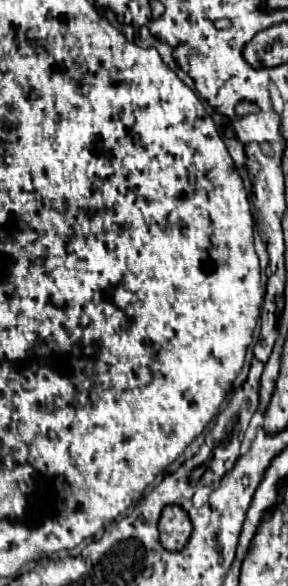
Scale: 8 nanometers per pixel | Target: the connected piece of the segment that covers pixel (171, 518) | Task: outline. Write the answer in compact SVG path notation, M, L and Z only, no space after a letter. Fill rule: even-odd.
M167 506L163 510L163 516L159 520L159 534L161 534L161 544L169 552L181 550L189 536L191 536L191 520L187 518L185 510L179 506Z

